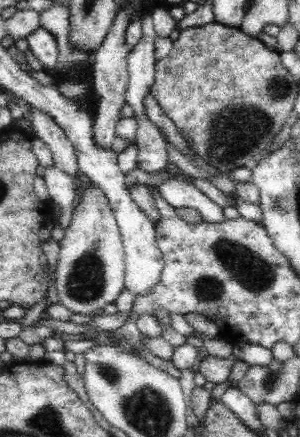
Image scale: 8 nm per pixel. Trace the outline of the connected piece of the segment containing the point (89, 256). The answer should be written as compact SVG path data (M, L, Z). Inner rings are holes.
M84 184L82 202L73 210L71 222L59 242L55 280L59 303L75 314L94 315L110 302L115 303L124 288L124 246L105 193L96 184Z

